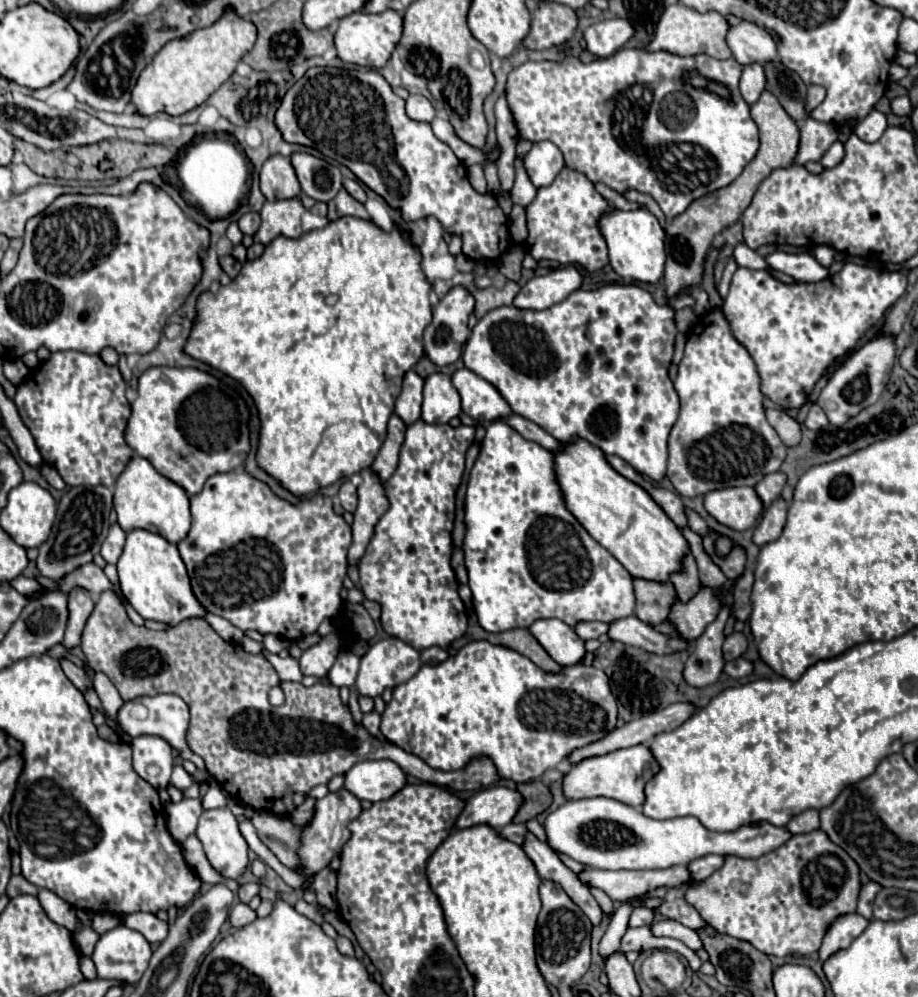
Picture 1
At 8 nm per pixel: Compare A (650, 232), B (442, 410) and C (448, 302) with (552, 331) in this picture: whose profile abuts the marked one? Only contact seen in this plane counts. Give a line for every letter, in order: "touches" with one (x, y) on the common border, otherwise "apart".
A: touches (628, 281)
B: apart
C: touches (465, 343)

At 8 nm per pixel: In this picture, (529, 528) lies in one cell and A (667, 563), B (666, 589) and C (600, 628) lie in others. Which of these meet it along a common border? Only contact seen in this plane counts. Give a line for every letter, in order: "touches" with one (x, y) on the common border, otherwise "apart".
A: touches (582, 525)
B: touches (634, 594)
C: touches (592, 620)

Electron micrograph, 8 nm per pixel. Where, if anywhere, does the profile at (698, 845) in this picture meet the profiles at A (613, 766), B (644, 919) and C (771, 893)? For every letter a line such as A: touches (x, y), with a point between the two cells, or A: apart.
A: touches (605, 797)
B: apart
C: touches (761, 854)

